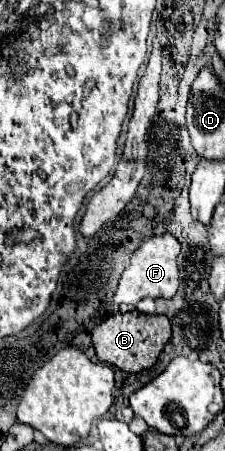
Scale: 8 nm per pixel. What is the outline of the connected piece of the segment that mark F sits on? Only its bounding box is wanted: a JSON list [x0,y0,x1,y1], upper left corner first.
[113,233,181,305]

